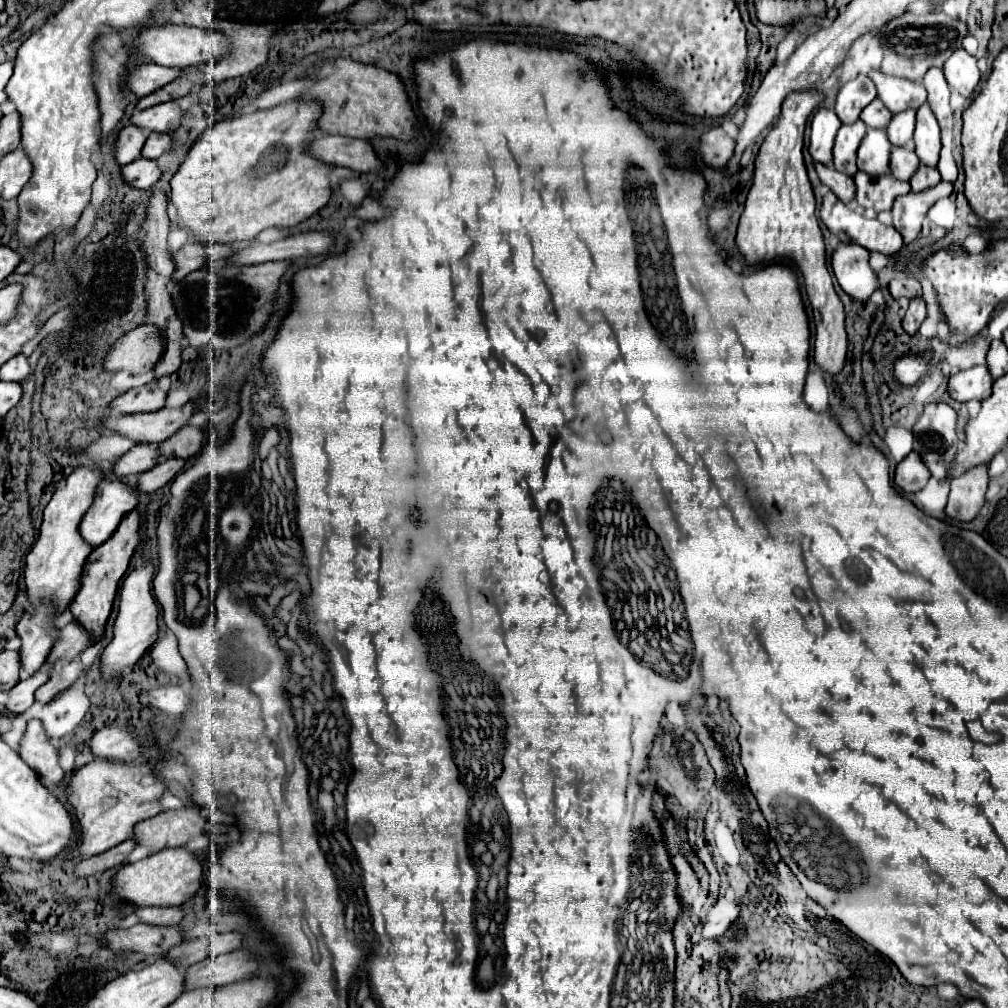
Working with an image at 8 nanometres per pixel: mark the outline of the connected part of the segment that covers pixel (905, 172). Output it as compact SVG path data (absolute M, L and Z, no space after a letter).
M892 147L890 173L896 179L908 181L914 175L918 163L920 163L920 159L918 159L918 155L916 155L914 149L908 149L908 147Z

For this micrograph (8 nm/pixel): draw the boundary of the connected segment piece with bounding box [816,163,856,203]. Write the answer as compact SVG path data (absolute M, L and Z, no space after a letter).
M816 163L816 173L820 177L820 181L830 187L840 201L850 203L856 195L856 187L854 187L854 179L846 173L836 171L832 165L824 165L824 163Z

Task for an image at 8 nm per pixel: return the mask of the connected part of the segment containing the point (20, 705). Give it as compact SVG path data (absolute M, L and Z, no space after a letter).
M40 667L34 675L30 675L30 679L24 679L24 681L20 681L12 691L10 691L10 701L6 703L6 707L12 711L12 713L24 713L28 707L32 707L32 703L36 701L34 699L34 693L36 693L36 689L42 685L42 683L46 683L46 679L50 677L48 675L48 671L50 671L50 667Z

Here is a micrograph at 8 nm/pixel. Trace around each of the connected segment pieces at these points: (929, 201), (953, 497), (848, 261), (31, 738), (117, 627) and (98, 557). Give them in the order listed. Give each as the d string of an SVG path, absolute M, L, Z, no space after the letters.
M940 181L934 187L928 187L926 191L910 191L908 195L900 195L900 199L894 201L892 207L892 221L894 227L900 231L900 235L904 237L904 243L912 243L920 229L922 229L922 221L928 213L928 209L940 199L950 195L954 189L952 183Z
M978 465L958 475L950 483L946 515L956 521L972 521L984 505L988 489L988 467Z
M842 243L832 253L832 271L840 287L858 301L868 301L868 297L878 289L876 273L868 265L868 249Z
M30 719L20 745L20 757L38 773L44 787L54 791L64 781L64 769L58 765L58 749L50 743L42 723Z
M150 561L138 565L122 583L120 589L120 609L114 623L114 637L102 653L102 673L104 677L120 677L126 667L132 667L158 639L158 603L152 593L154 565Z
M130 511L120 527L116 529L116 533L106 541L102 543L100 547L94 549L94 553L90 553L88 561L86 561L86 567L84 567L84 577L82 577L82 587L80 587L80 593L74 597L74 601L70 603L70 611L74 615L74 619L78 619L78 623L82 623L94 637L94 641L98 641L102 637L102 631L104 631L104 625L106 625L106 619L112 611L112 603L114 603L114 597L118 593L118 585L120 585L120 579L124 577L124 573L128 571L128 565L130 565L130 557L134 555L136 547L140 545L140 515L138 511Z

